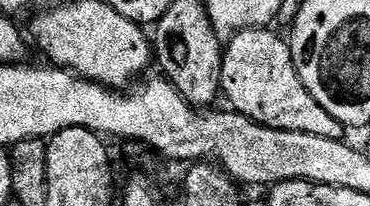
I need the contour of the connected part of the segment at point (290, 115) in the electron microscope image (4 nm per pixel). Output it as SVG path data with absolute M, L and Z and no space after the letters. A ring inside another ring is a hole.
M269 27L245 28L243 32L238 32L229 37L222 53L222 90L221 95L226 96L226 100L231 109L239 112L242 116L247 116L252 122L268 126L272 130L288 130L289 132L299 132L300 134L316 134L320 138L332 138L333 140L343 139L344 126L300 82L300 74L292 62L290 45L285 39L282 40L276 33L270 32Z

